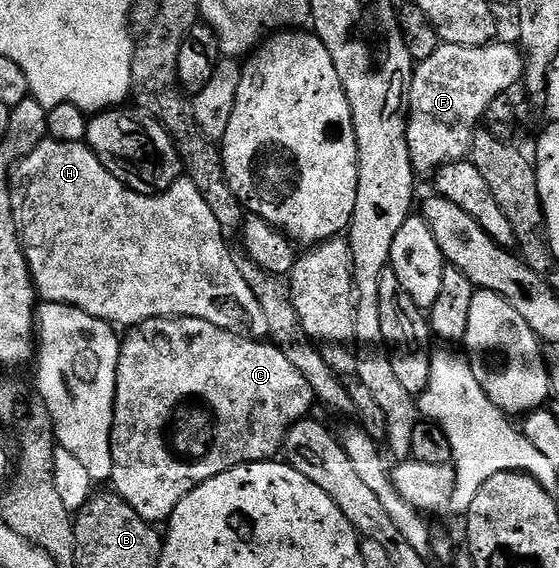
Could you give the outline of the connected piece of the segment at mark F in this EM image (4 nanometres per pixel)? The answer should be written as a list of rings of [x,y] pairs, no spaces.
[[[494,41],[480,47],[466,47],[459,44],[440,42],[433,57],[418,60],[414,68],[411,85],[405,100],[407,120],[407,144],[416,176],[430,176],[446,163],[466,160],[471,153],[473,137],[480,130],[483,115],[489,109],[493,97],[508,94],[511,87],[519,87],[523,77],[525,56],[514,42]]]

